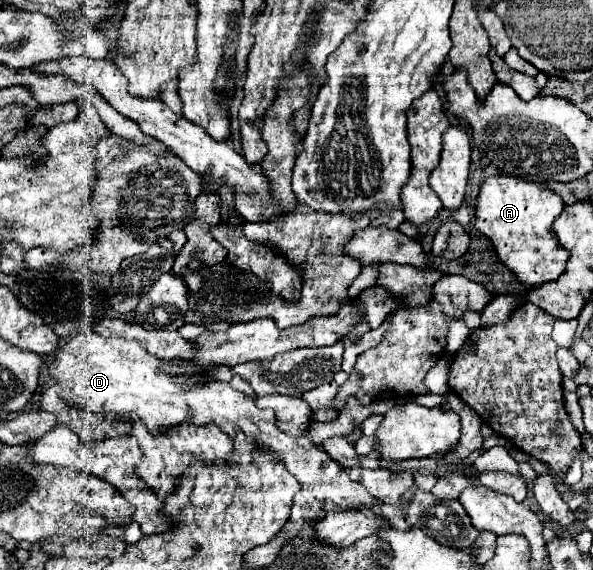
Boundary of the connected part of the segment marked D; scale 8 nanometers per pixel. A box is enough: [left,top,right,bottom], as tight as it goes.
[50,333,382,541]

